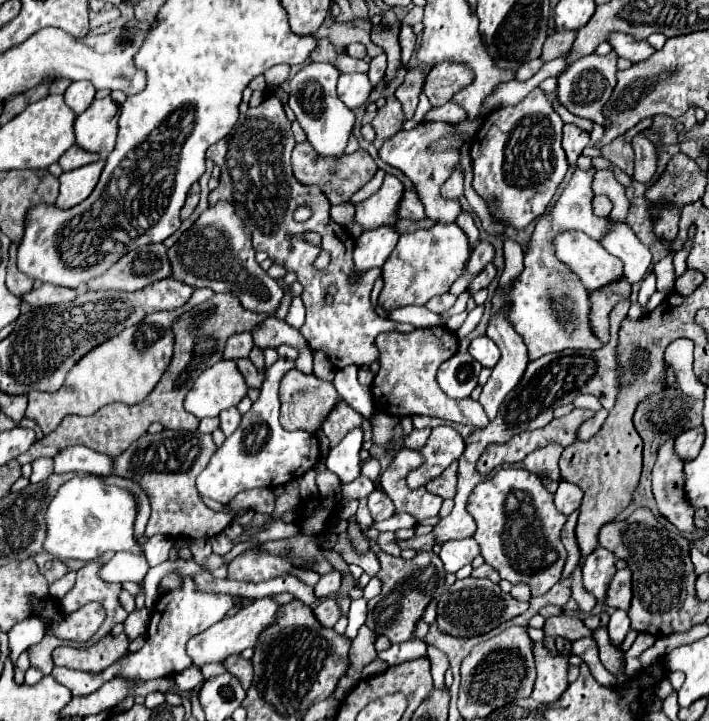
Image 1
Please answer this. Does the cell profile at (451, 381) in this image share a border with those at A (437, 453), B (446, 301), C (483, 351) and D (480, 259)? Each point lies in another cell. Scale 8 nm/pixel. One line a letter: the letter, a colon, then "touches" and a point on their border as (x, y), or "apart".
A: apart
B: apart
C: touches (475, 358)
D: apart

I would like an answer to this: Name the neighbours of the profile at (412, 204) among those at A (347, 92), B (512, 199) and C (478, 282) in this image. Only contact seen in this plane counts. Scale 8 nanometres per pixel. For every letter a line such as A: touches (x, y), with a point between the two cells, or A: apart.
A: apart
B: apart
C: apart

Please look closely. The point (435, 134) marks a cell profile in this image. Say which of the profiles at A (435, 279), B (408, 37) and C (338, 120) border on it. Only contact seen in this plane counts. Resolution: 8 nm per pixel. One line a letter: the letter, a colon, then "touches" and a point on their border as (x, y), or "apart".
A: touches (445, 222)
B: apart
C: apart

